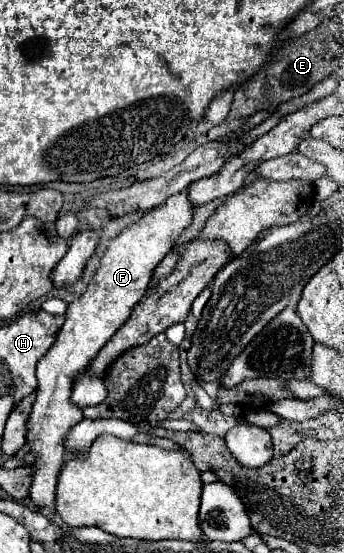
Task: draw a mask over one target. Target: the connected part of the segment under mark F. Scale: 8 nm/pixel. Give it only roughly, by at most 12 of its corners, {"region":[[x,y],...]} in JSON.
{"region":[[175,194],[111,240],[37,364],[29,498],[53,512],[73,376],[129,320],[189,226]]}

